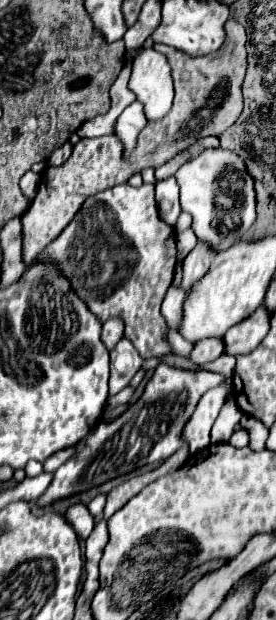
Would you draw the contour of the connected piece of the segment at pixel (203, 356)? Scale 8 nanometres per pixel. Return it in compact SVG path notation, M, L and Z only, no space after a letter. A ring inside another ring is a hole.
M207 338L207 340L201 340L195 344L193 352L189 354L189 360L195 366L205 366L205 364L217 360L221 354L223 354L223 340Z

